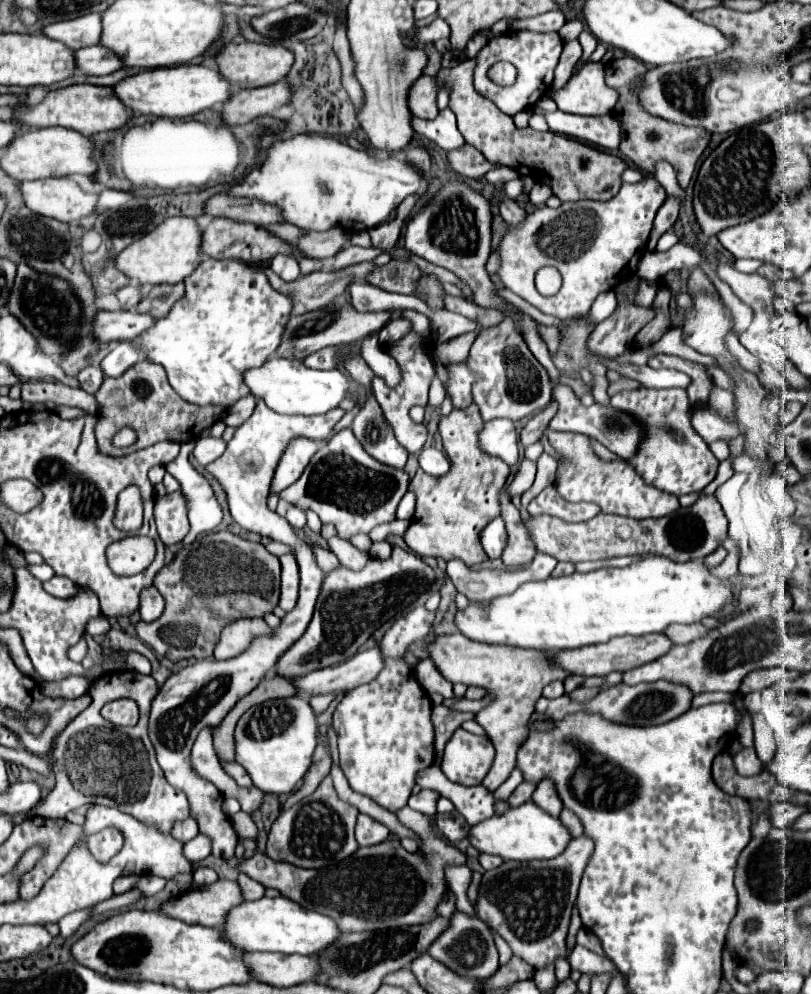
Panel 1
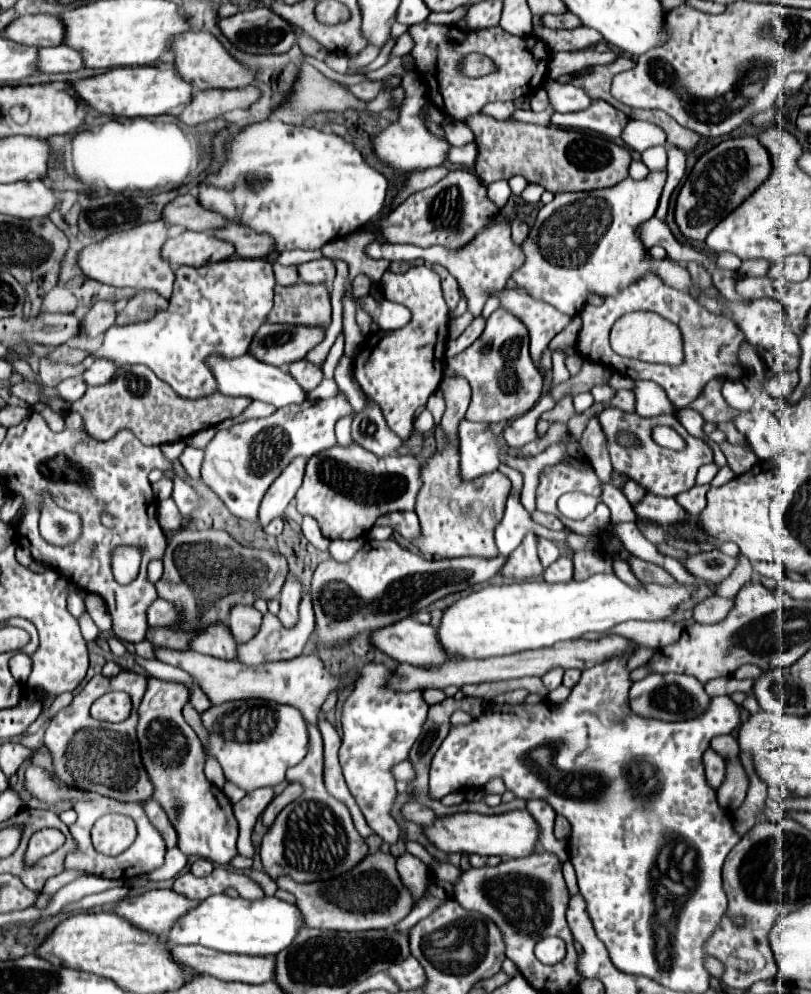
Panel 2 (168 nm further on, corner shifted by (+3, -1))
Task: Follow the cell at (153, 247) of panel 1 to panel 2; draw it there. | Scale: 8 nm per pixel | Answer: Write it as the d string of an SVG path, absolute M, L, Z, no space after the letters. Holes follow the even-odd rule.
M153 221L153 223L141 223L129 231L113 233L107 239L93 243L85 247L79 253L79 267L81 271L97 279L105 285L113 287L131 287L131 289L153 289L161 293L163 297L171 297L175 271L169 261L161 257L161 247L167 241L167 223L165 221Z

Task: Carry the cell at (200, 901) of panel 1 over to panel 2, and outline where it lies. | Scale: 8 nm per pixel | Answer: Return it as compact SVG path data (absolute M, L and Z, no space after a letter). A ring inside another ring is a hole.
M159 889L121 901L115 913L127 921L133 921L133 925L141 925L141 929L167 935L171 927L199 903L201 901L189 899L187 895L173 889Z

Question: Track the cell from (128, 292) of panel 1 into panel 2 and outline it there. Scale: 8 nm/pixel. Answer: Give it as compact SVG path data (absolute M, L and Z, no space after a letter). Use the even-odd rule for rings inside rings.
M109 299L97 301L83 319L81 337L95 337L99 333L105 333L111 325L115 325L115 319L117 319L115 301Z

